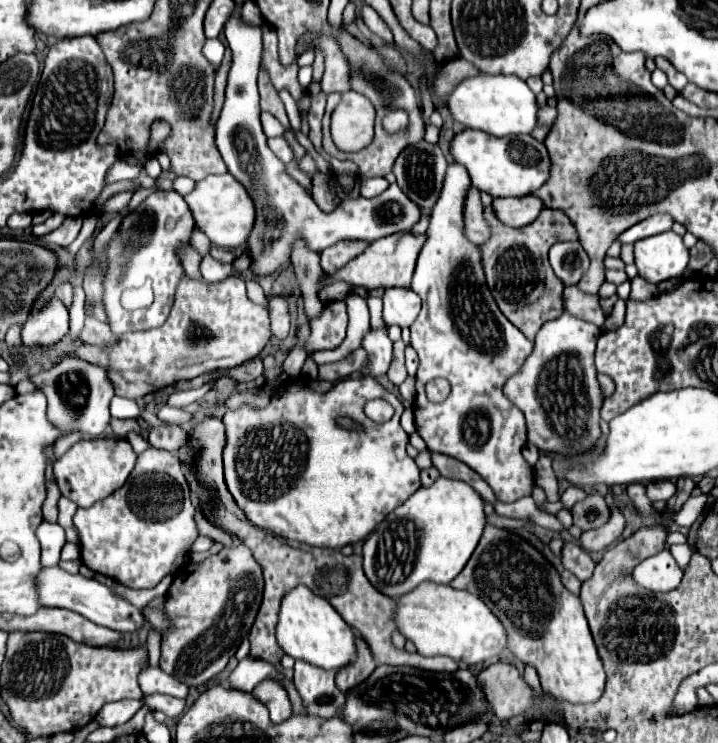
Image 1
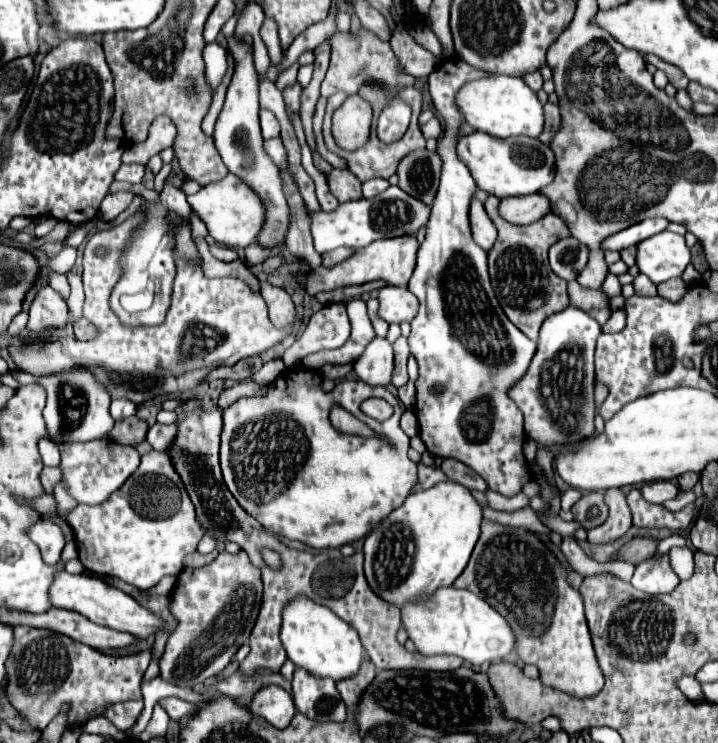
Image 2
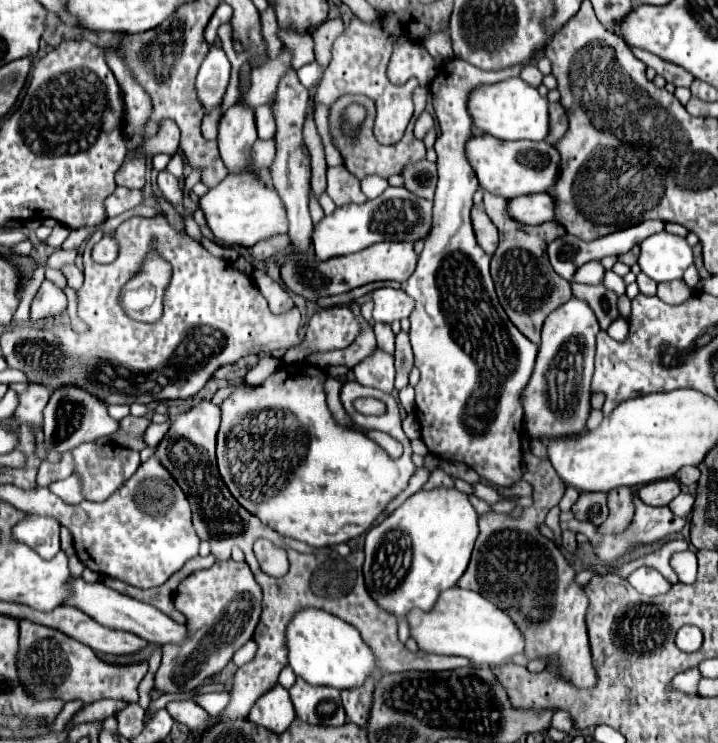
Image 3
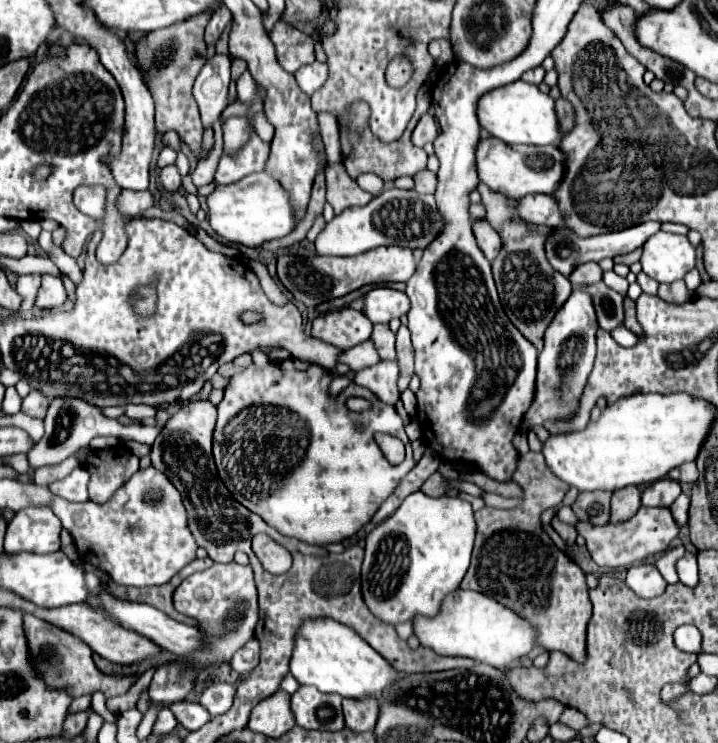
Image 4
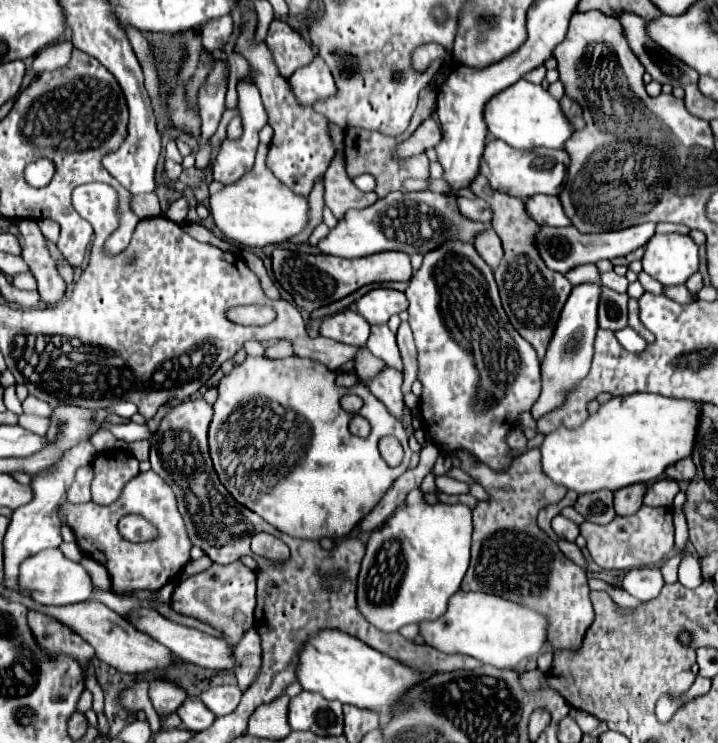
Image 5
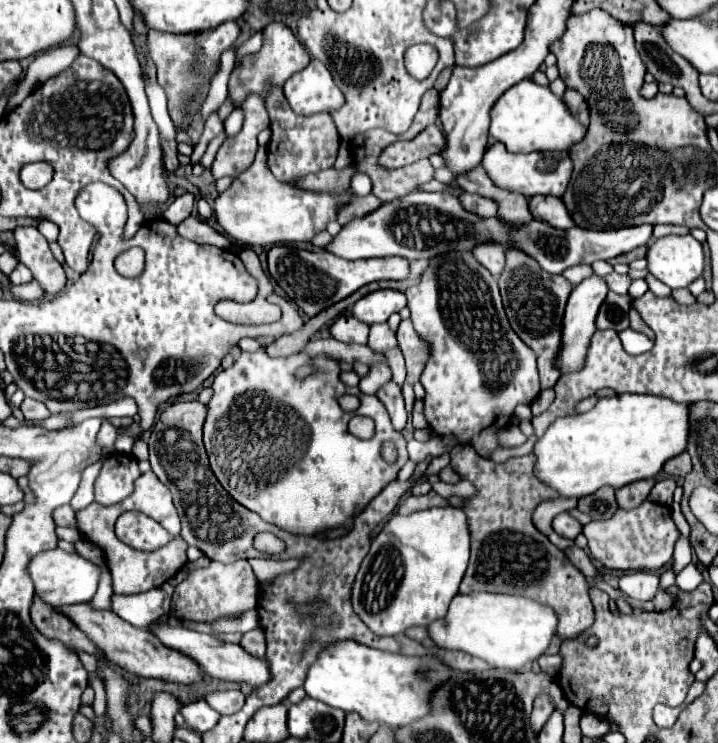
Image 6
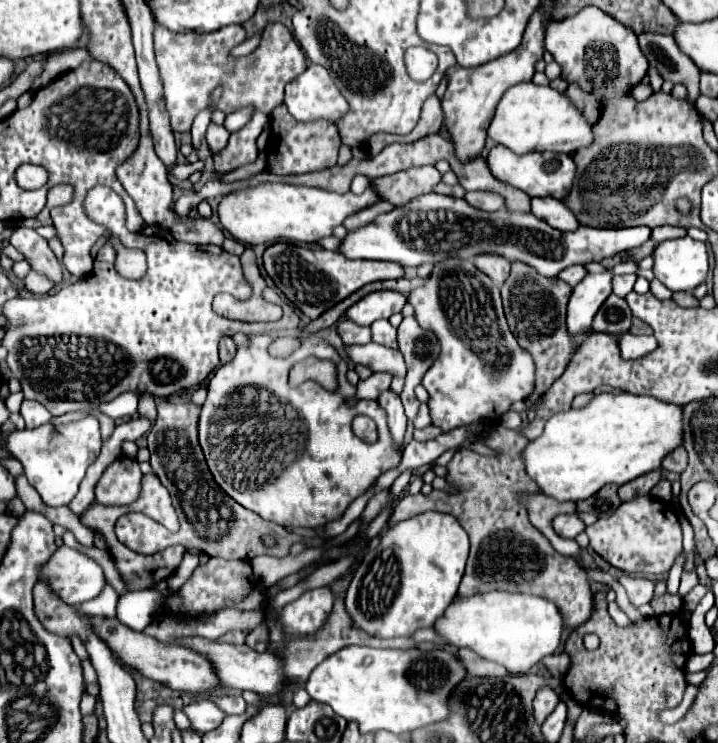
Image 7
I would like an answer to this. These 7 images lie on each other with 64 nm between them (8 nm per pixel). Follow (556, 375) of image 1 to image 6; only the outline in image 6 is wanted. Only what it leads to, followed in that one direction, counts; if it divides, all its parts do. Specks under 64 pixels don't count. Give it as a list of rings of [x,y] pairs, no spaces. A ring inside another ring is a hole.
[[[590,276],[586,280],[582,280],[570,294],[568,298],[568,306],[566,306],[566,314],[564,314],[564,324],[562,324],[562,350],[558,354],[558,368],[560,372],[572,372],[576,368],[582,368],[582,362],[584,362],[584,356],[586,356],[586,348],[590,344],[590,338],[592,334],[596,332],[596,314],[598,314],[598,308],[600,304],[604,302],[608,294],[608,284],[604,278],[600,276]],[[542,390],[542,392],[536,396],[536,400],[530,404],[530,406],[532,406],[532,416],[542,414],[542,412],[550,406],[552,400],[554,400],[554,390]]]

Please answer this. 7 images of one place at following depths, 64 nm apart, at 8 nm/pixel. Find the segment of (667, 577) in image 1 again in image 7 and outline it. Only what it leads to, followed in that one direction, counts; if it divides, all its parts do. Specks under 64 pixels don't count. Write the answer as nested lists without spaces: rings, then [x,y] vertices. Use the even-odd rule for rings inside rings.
[[[624,574],[624,576],[620,578],[620,584],[626,588],[626,594],[628,594],[630,602],[632,602],[636,608],[652,600],[652,594],[654,594],[654,582],[652,582],[652,580]]]

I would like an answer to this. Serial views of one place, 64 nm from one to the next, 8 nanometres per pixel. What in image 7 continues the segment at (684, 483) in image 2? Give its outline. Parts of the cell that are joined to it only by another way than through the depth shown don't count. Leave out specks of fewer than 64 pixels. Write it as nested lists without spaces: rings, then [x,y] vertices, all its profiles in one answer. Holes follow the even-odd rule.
[[[682,446],[674,448],[674,452],[670,452],[664,460],[662,460],[662,468],[664,470],[670,470],[670,472],[682,472],[688,464],[688,456],[686,456],[686,450]]]

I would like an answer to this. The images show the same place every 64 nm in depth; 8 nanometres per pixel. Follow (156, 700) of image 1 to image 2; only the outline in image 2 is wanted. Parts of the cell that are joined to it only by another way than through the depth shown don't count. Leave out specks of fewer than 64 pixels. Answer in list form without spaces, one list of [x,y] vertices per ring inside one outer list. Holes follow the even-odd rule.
[[[164,698],[160,700],[160,706],[170,714],[172,720],[182,720],[182,718],[192,718],[194,714],[198,714],[198,706],[184,702],[180,698]]]

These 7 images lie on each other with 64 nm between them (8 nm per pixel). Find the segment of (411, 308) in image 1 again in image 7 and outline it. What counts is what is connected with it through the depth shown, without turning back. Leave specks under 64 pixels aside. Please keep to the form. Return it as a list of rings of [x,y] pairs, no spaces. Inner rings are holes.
[[[382,290],[382,292],[372,292],[358,300],[358,304],[350,306],[346,310],[346,318],[354,320],[358,326],[370,326],[374,320],[380,318],[390,318],[392,314],[400,312],[406,304],[406,296],[392,292],[392,290]]]

